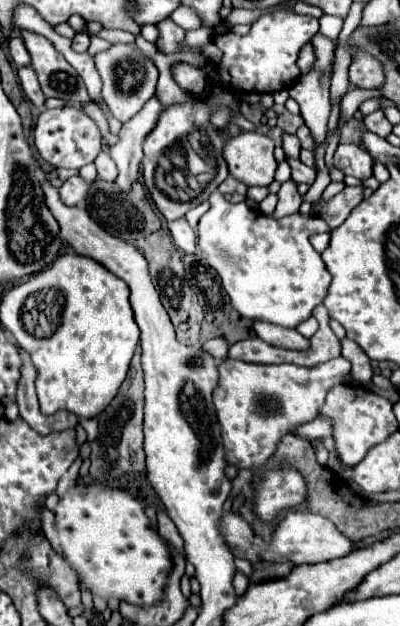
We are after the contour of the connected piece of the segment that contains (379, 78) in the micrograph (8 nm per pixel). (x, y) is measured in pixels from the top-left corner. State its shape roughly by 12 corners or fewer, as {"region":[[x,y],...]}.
{"region":[[356,52],[350,82],[372,90],[382,86],[382,64]]}

